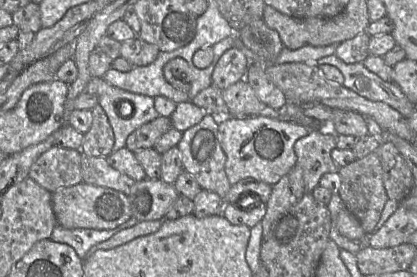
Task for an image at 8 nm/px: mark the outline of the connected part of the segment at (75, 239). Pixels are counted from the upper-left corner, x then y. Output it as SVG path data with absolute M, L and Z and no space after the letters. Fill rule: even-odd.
M132 216L121 225L113 229L105 230L87 228L67 229L57 224L49 239L55 242L68 244L76 251L79 258L84 260L89 255L89 251L93 246L109 239L120 230L132 227L138 222L139 221Z

